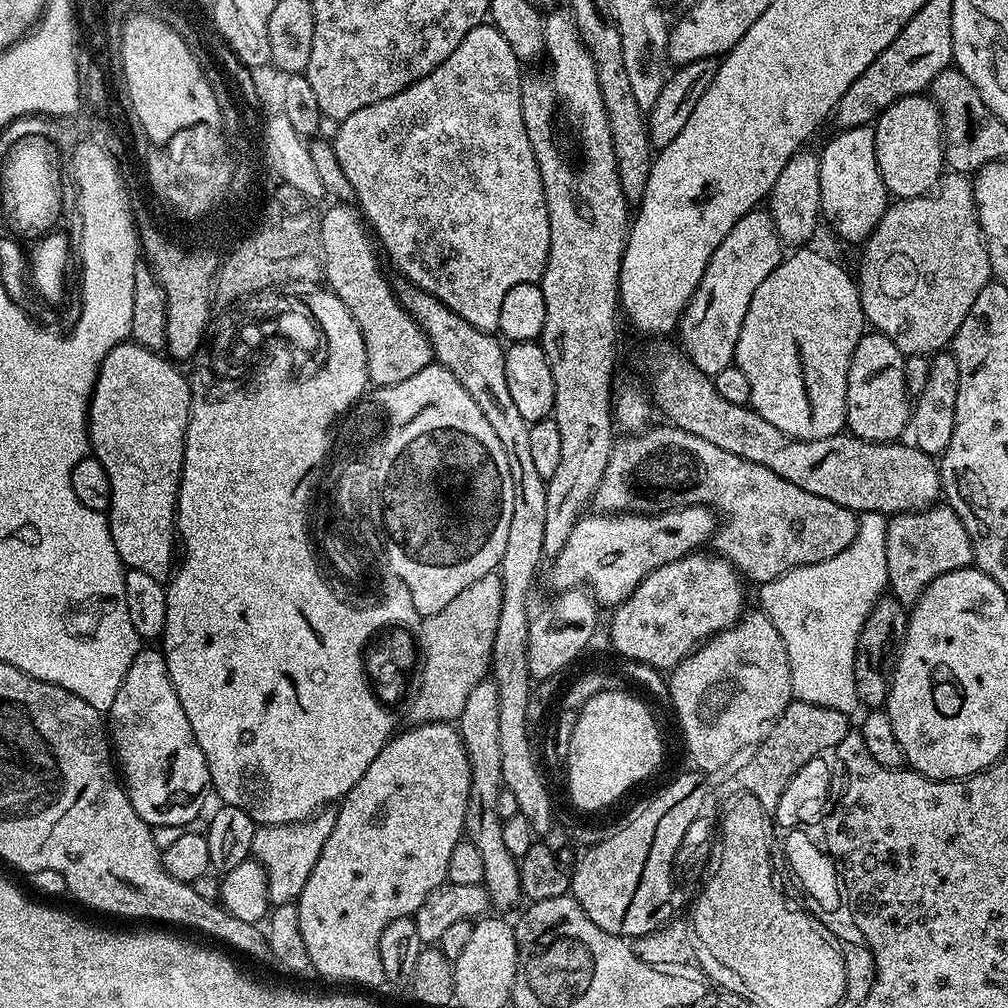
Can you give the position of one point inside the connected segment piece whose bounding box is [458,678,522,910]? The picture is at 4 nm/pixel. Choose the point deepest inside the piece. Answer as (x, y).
(478, 724)

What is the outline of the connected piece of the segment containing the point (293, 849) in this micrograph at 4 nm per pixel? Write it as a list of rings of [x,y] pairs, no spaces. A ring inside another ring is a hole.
[[[321,810],[296,824],[266,824],[257,827],[252,856],[264,867],[268,879],[268,899],[273,905],[299,900],[302,886],[306,886],[306,878],[310,878],[310,870],[314,870],[314,862],[318,862],[322,846],[326,846],[326,838],[330,838],[330,830],[334,830],[335,825],[336,812]]]

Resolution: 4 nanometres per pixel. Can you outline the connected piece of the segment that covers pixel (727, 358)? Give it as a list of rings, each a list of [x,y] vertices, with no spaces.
[[[753,210],[734,222],[730,234],[726,234],[718,250],[714,250],[702,274],[702,282],[698,282],[678,325],[679,347],[705,376],[716,376],[718,370],[726,370],[726,366],[734,363],[738,334],[742,334],[742,322],[746,310],[750,310],[750,298],[780,264],[780,248],[782,241],[771,215],[764,210]]]

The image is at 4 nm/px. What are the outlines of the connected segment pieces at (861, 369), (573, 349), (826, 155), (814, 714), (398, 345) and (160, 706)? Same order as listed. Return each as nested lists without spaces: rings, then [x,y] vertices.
[[[875,330],[865,331],[850,358],[846,402],[848,403],[847,431],[860,440],[887,444],[901,439],[910,424],[913,405],[906,386],[906,357],[886,338]]]
[[[567,11],[544,16],[544,51],[549,68],[533,76],[525,75],[520,81],[520,97],[526,134],[530,134],[530,146],[538,162],[550,214],[550,250],[546,270],[538,283],[542,298],[546,298],[546,326],[539,343],[543,344],[546,358],[552,364],[555,378],[552,416],[558,422],[558,434],[562,438],[558,470],[554,470],[554,478],[546,481],[544,554],[545,557],[555,558],[566,546],[570,530],[574,530],[576,521],[585,511],[584,503],[595,497],[612,453],[616,312],[618,316],[620,260],[624,256],[624,244],[628,241],[630,205],[618,182],[616,159],[610,142],[610,122],[606,118],[606,106],[602,106],[596,63]]]
[[[863,124],[857,128],[845,128],[837,131],[837,136],[825,146],[820,158],[820,211],[823,219],[844,240],[867,240],[871,232],[878,226],[882,214],[888,209],[890,193],[882,182],[882,174],[878,170],[878,158],[874,150],[875,127]]]
[[[793,699],[786,706],[786,711],[787,716],[776,725],[775,731],[771,731],[768,742],[760,749],[760,755],[739,775],[739,782],[746,784],[762,798],[769,814],[775,813],[778,798],[782,798],[782,790],[790,786],[790,778],[794,778],[794,774],[798,774],[798,770],[802,770],[810,758],[824,756],[835,750],[838,742],[842,742],[842,738],[846,738],[850,731],[849,717],[826,706],[814,706],[810,702]]]
[[[336,202],[333,205],[333,208],[323,209],[318,229],[327,287],[344,303],[354,322],[358,322],[366,346],[369,381],[377,388],[389,388],[398,382],[406,382],[410,374],[418,374],[418,370],[433,363],[428,336],[414,317],[400,305],[394,284],[392,288],[391,282],[384,277],[380,260],[376,257],[377,245],[361,213],[355,207],[352,209],[353,205],[348,202]]]
[[[141,647],[134,662],[130,662],[130,670],[126,670],[126,678],[122,678],[118,694],[114,694],[114,706],[107,710],[106,724],[110,729],[110,743],[122,773],[124,790],[134,810],[148,825],[152,828],[184,828],[195,816],[205,811],[204,800],[200,795],[204,788],[206,792],[210,784],[206,758],[202,754],[202,746],[198,746],[194,738],[194,730],[190,730],[190,718],[186,718],[182,702],[178,702],[178,694],[174,694],[174,682],[170,682],[170,670],[166,670],[166,658],[159,647]]]

